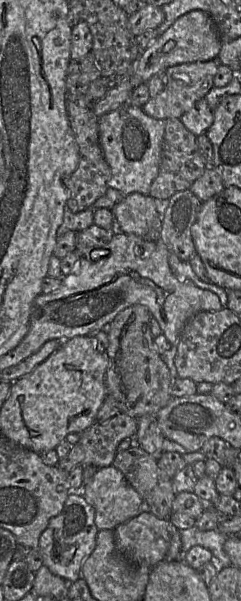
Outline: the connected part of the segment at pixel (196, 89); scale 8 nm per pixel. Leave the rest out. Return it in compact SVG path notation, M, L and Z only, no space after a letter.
M211 59L206 61L188 62L176 64L165 70L166 84L164 89L155 97L151 97L143 105L143 110L149 116L156 119L168 120L170 118L180 118L189 111L193 105L204 98L212 87L214 87L214 77L218 71L219 61Z

